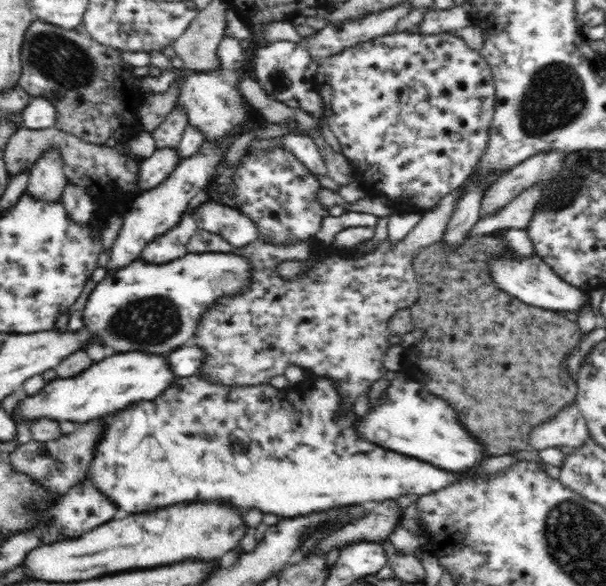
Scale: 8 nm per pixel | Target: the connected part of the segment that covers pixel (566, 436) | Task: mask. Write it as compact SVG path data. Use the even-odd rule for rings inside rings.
M568 403L550 420L536 425L528 435L529 448L542 451L548 447L582 447L589 431L577 404Z

